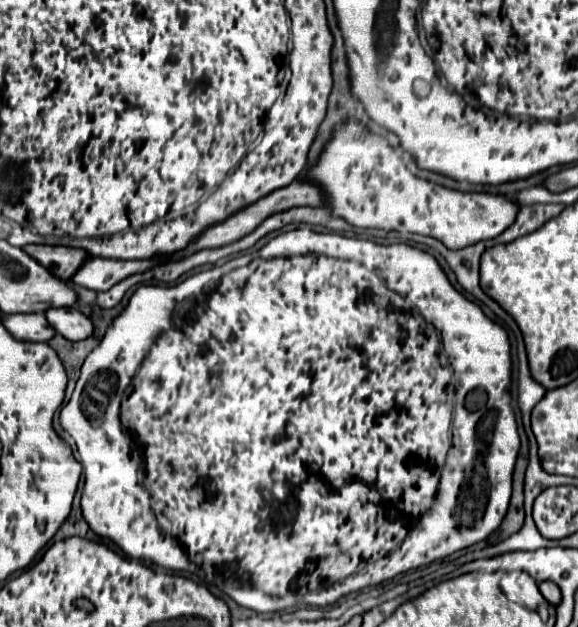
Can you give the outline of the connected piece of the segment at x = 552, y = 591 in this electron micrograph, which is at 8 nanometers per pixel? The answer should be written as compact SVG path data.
M543 581L543 583L539 585L539 591L543 593L543 597L545 597L551 605L559 605L559 601L561 601L561 591L559 591L557 585L553 585L551 581Z

